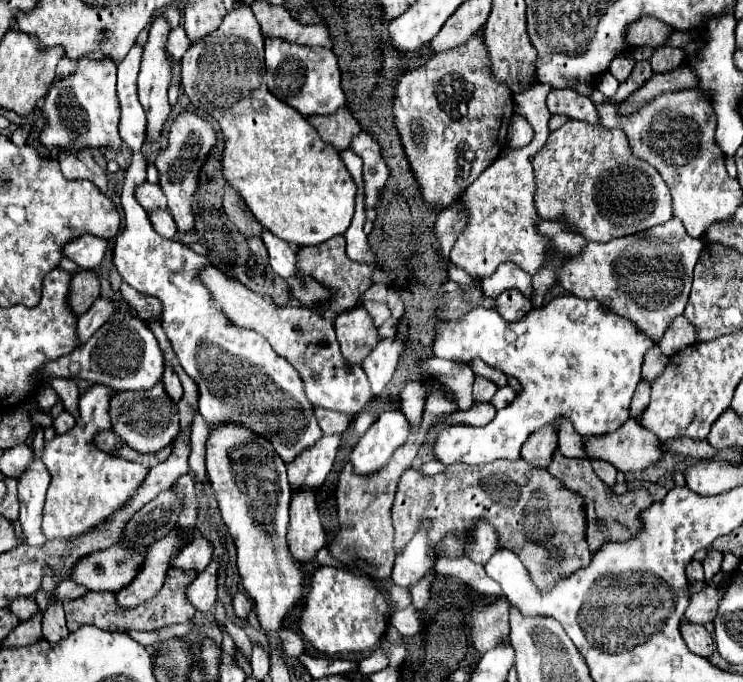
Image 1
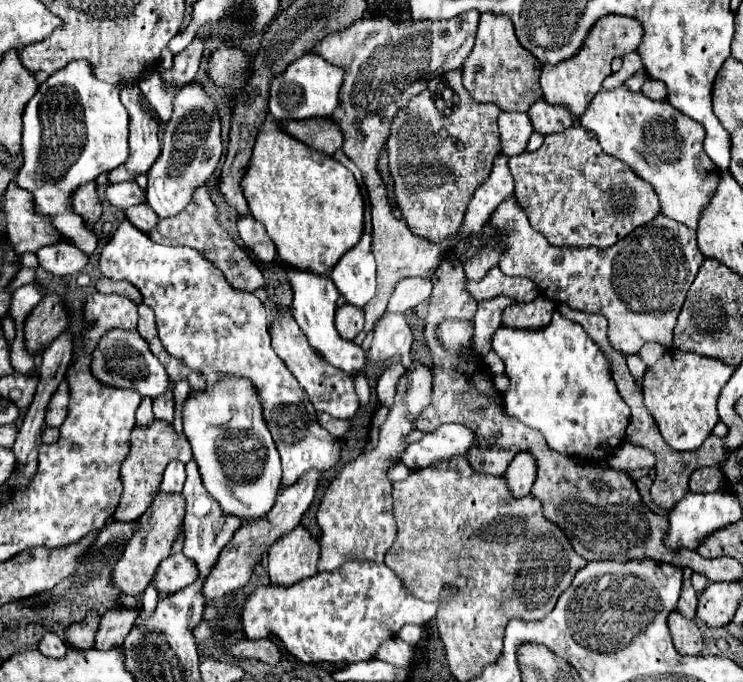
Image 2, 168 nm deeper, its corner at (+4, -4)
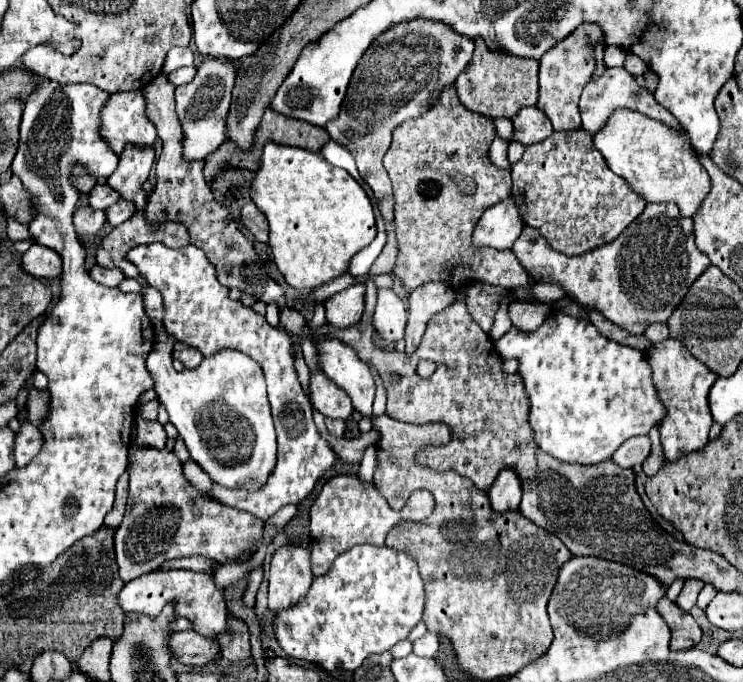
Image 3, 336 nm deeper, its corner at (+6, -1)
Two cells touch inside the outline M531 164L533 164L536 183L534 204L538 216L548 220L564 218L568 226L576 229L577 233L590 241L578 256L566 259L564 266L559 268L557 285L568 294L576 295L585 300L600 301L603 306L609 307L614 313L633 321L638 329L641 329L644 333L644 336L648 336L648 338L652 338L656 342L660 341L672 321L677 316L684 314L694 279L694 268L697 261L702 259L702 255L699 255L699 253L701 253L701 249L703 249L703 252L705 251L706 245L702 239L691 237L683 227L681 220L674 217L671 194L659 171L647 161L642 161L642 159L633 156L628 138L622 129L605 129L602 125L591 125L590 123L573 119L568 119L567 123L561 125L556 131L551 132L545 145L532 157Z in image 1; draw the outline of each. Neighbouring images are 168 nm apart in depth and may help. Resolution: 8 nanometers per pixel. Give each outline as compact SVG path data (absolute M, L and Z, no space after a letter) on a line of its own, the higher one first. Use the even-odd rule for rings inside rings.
M568 119L551 132L545 145L531 159L537 214L548 220L564 218L590 242L605 243L643 232L673 218L673 203L659 171L634 157L622 129L605 129Z
M674 216L662 225L652 227L643 232L618 237L605 243L589 242L576 257L566 259L564 266L558 270L558 286L566 293L576 295L585 300L598 300L611 311L626 317L637 325L644 336L658 342L664 337L672 321L684 314L697 261L702 259L701 249L705 251L704 241L691 237L681 220Z

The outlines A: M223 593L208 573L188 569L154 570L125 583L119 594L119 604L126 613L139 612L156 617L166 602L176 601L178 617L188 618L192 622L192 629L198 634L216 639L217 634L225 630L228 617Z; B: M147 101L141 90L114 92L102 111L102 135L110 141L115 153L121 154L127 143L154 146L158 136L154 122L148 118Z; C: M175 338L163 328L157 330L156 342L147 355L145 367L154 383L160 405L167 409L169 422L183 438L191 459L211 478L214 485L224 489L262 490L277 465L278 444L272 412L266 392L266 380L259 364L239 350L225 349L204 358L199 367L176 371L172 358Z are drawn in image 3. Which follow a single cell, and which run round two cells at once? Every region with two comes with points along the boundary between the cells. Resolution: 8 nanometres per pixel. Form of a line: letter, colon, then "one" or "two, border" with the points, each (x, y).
A: one
B: one
C: one

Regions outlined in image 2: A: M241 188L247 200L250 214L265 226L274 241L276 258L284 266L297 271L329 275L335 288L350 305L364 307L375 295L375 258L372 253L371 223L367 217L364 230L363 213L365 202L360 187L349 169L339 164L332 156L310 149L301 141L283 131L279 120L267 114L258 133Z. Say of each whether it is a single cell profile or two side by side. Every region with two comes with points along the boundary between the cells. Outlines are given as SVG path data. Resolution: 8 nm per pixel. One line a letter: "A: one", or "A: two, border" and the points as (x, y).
A: two, border (363, 233), (354, 246), (334, 265), (329, 275)

